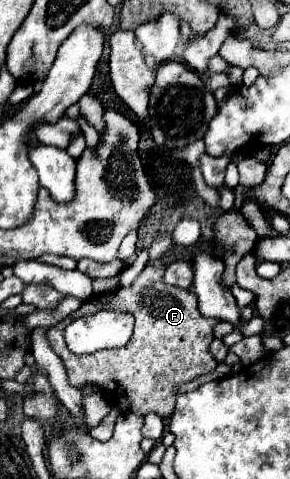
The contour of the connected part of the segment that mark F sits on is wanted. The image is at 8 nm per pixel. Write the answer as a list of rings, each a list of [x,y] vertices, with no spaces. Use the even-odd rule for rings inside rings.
[[[174,252],[164,254],[158,260],[152,260],[146,264],[146,268],[140,272],[140,276],[132,282],[128,288],[118,288],[112,294],[102,294],[98,298],[86,300],[74,314],[58,322],[54,328],[46,332],[46,338],[50,340],[50,346],[64,362],[68,380],[72,386],[82,388],[86,384],[98,384],[98,388],[112,396],[110,402],[114,408],[120,410],[120,414],[126,412],[138,412],[140,416],[146,416],[148,412],[158,414],[160,418],[168,418],[174,410],[176,394],[174,386],[194,380],[198,376],[210,374],[216,368],[216,360],[210,354],[210,344],[214,340],[212,328],[216,324],[214,318],[204,318],[198,312],[196,294],[184,288],[168,286],[164,284],[164,268],[176,260]],[[100,310],[120,310],[130,312],[136,318],[134,334],[128,340],[126,346],[116,350],[102,350],[98,354],[82,354],[76,356],[66,348],[64,342],[64,328],[88,314],[96,314]]]

